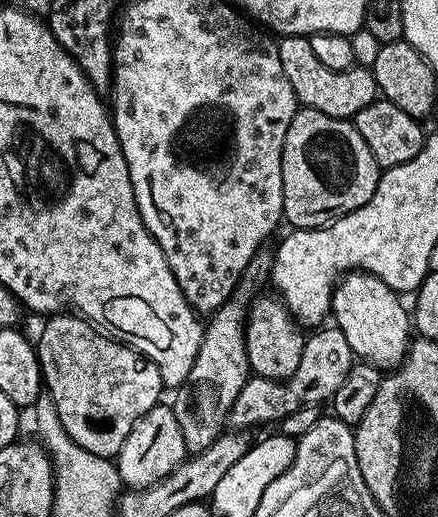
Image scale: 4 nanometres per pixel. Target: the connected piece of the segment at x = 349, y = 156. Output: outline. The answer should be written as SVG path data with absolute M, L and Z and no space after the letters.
M300 107L296 111L295 117L289 122L289 130L285 134L285 142L283 143L283 157L281 158L281 178L283 179L283 220L291 223L292 229L297 228L321 228L337 220L339 217L349 214L353 210L357 210L365 204L375 193L375 187L379 184L381 169L379 163L373 158L373 154L369 150L369 146L365 146L365 140L357 134L354 123L350 119L338 120L329 114L321 114L321 110L313 110L312 108Z

